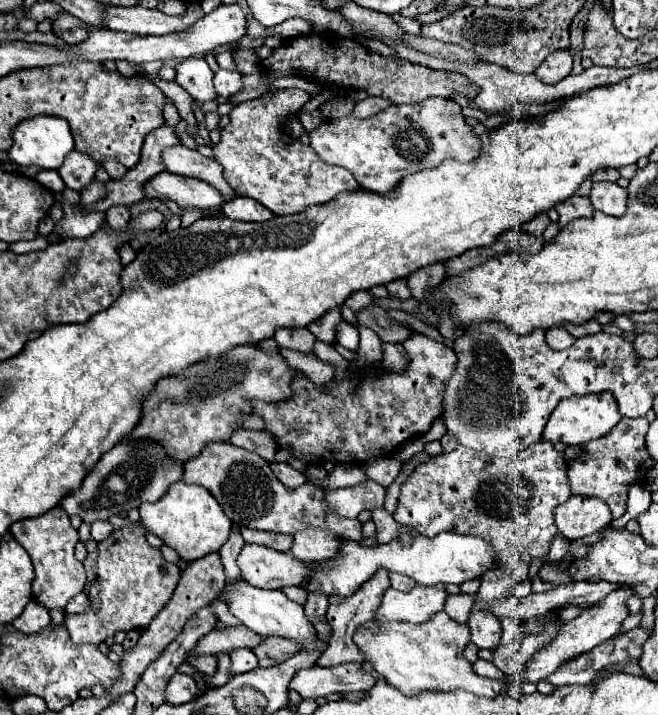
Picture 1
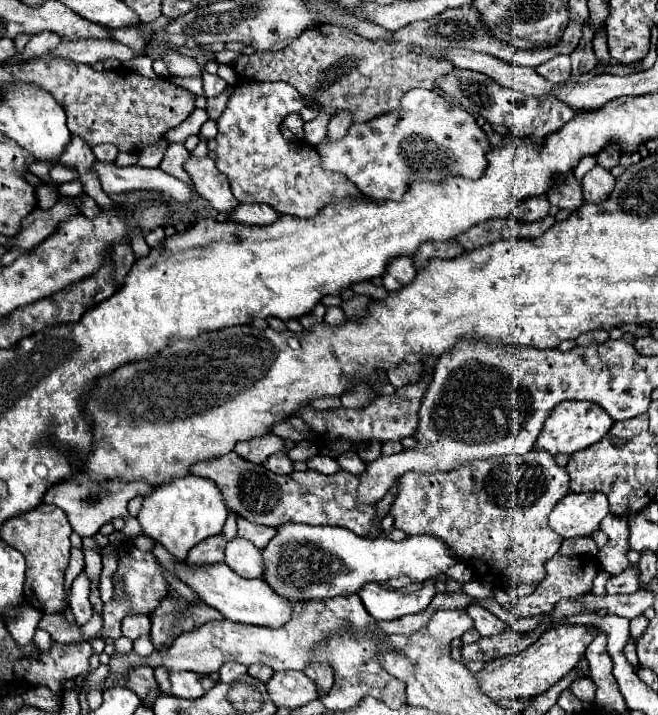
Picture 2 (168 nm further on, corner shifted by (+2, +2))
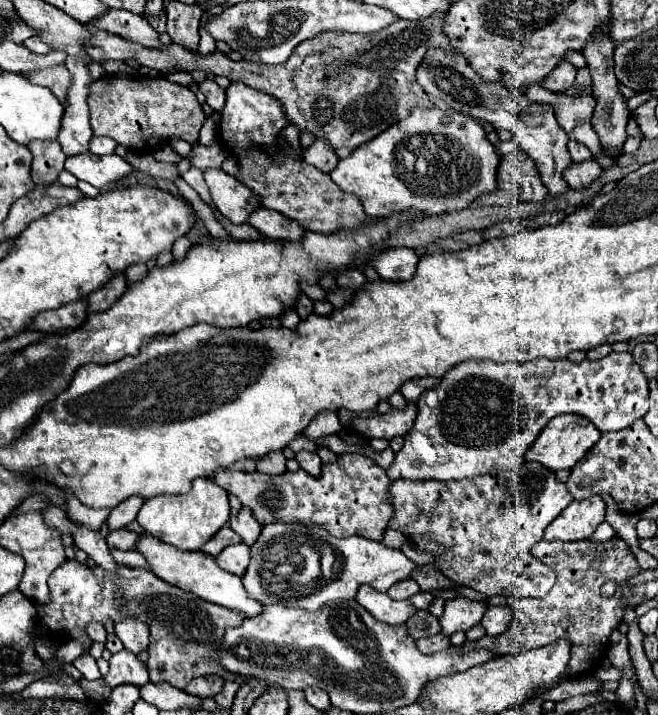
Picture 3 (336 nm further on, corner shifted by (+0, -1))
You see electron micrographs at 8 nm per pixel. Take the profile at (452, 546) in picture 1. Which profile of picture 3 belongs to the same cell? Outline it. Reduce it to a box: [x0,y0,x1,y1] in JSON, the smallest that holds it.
[243,523,417,611]

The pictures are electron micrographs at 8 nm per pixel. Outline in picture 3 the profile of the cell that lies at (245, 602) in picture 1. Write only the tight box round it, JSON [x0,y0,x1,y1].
[137,535,263,619]

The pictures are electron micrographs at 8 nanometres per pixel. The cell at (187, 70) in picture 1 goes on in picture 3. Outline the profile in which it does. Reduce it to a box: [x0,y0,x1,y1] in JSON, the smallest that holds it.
[91,9,163,47]

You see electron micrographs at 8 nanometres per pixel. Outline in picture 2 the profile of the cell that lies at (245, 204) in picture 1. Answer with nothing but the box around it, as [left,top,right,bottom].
[231,204,279,226]

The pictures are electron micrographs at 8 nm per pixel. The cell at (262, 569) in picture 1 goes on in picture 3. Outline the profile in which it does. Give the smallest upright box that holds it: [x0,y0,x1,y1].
[215,543,251,577]

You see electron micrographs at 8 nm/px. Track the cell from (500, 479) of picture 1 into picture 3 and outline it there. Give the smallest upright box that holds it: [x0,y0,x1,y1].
[389,461,573,597]

